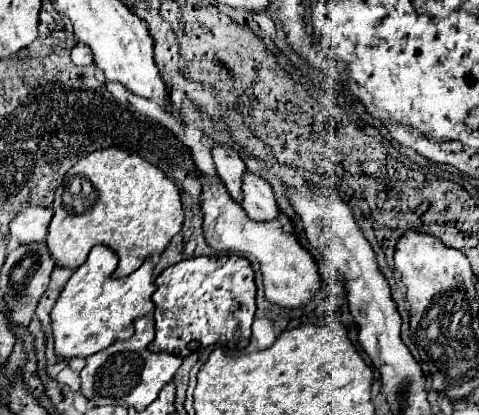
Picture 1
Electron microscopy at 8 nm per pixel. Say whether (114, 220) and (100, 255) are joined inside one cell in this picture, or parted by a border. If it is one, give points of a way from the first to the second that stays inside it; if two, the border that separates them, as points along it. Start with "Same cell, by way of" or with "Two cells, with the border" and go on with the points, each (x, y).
Two cells, with the border (76, 269), (87, 260), (91, 249), (95, 245), (100, 244), (106, 245), (116, 253), (118, 257), (116, 276), (126, 277), (134, 273), (138, 268)

